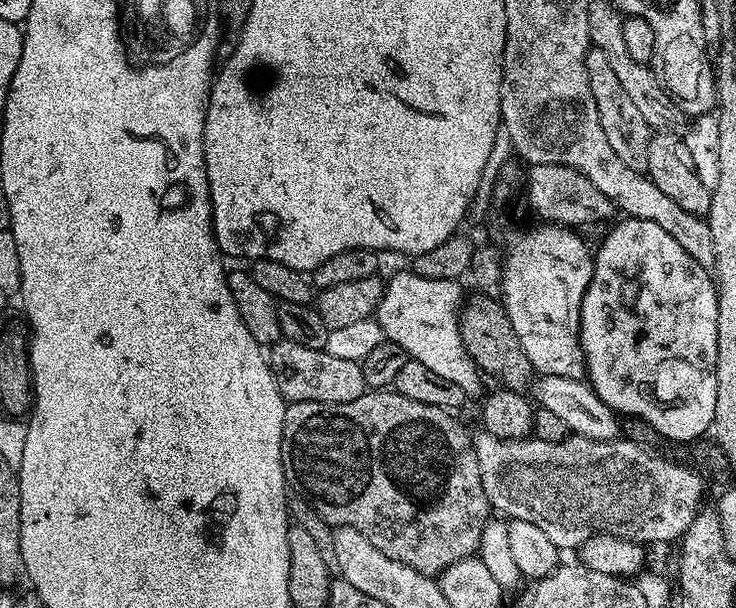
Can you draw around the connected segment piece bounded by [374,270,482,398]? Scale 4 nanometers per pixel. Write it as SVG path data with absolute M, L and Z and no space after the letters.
M411 270L396 272L392 277L387 277L374 318L382 326L385 337L406 350L409 360L422 362L422 366L434 370L434 374L454 382L454 386L464 391L465 397L479 397L482 372L463 345L458 315L462 304L459 286L455 280L435 281L420 277Z

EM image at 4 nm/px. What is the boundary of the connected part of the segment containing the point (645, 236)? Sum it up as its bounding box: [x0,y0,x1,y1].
[580,216,718,442]

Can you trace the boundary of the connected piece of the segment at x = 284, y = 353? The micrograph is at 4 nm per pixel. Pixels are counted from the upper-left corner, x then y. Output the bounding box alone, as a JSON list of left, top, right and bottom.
[268,339,366,404]

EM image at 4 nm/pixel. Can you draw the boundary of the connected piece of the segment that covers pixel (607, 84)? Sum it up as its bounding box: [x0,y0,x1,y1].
[584,46,654,172]

